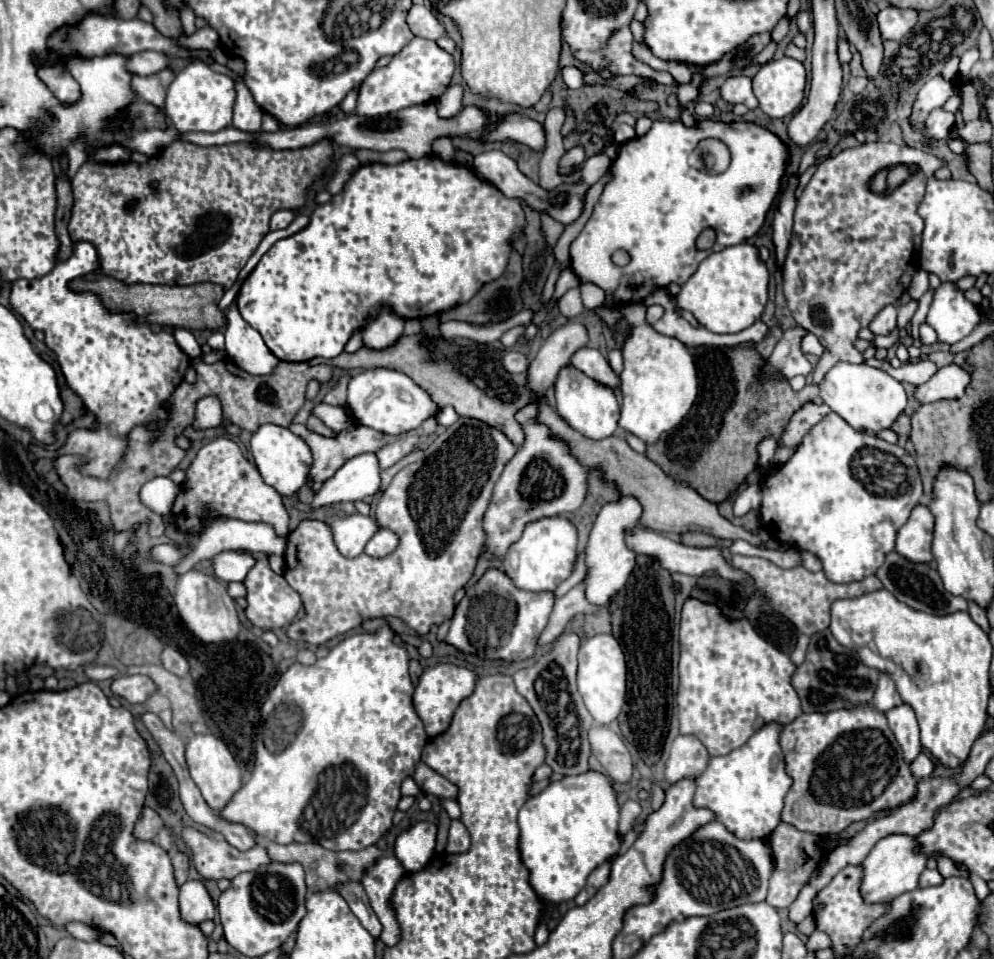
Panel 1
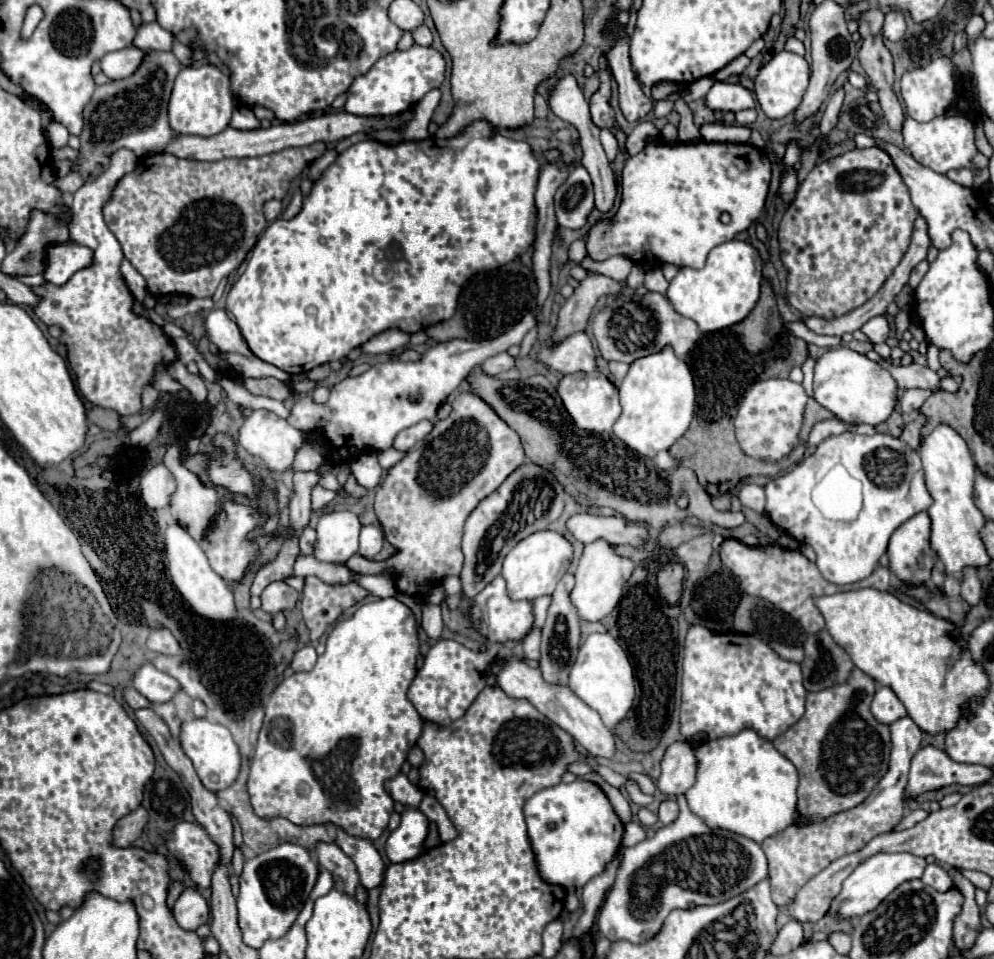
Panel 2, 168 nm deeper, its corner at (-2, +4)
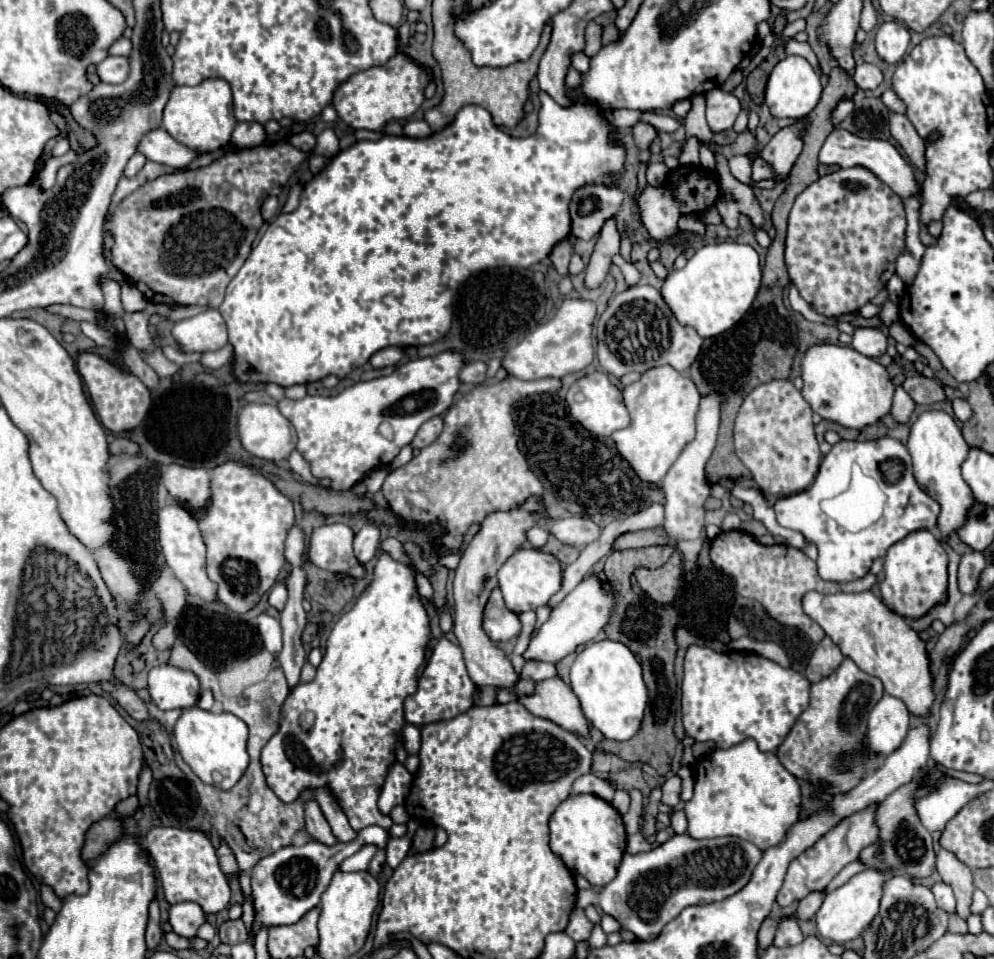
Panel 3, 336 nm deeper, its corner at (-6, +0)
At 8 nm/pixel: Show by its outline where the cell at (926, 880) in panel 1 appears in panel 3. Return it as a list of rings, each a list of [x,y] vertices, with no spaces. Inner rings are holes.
[[[934,883],[932,885],[932,893],[936,897],[936,903],[938,907],[942,907],[944,911],[948,913],[954,913],[956,911],[956,899],[954,899],[954,893],[952,893],[952,887],[948,887],[946,883]]]

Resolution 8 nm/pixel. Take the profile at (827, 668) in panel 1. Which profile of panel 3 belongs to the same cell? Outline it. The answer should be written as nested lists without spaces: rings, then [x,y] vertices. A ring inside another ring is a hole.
[[[824,637],[806,665],[806,679],[810,683],[818,683],[820,679],[824,679],[824,675],[830,675],[832,671],[836,671],[836,667],[840,667],[840,659],[844,659],[844,655],[838,645],[832,639]]]

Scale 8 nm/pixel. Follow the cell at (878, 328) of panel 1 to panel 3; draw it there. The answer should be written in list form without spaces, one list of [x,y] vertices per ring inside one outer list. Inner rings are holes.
[[[862,327],[862,329],[856,329],[854,339],[852,339],[852,347],[866,357],[880,357],[886,353],[888,337],[880,329]]]

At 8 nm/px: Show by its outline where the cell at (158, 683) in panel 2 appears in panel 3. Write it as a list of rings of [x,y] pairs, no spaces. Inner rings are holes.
[[[160,665],[148,673],[148,693],[160,709],[186,709],[198,701],[198,679],[190,671]]]

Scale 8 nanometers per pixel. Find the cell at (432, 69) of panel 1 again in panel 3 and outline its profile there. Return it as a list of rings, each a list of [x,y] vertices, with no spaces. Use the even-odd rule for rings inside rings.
[[[398,53],[386,65],[370,67],[352,75],[334,93],[332,105],[336,107],[340,119],[354,129],[380,131],[388,121],[410,119],[424,101],[424,89],[434,79],[430,67],[418,65],[408,53]]]

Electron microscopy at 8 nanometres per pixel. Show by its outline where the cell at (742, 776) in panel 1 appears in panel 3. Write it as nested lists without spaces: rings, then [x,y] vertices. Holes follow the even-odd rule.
[[[744,739],[728,749],[714,749],[710,757],[694,765],[694,795],[684,811],[694,839],[734,835],[766,851],[778,845],[788,827],[798,821],[800,785],[774,753],[760,751],[754,739]]]

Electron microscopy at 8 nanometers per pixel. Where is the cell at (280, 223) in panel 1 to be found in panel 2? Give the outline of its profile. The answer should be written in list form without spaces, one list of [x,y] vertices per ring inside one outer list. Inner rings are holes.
[[[278,199],[266,201],[266,205],[264,205],[264,217],[266,217],[266,221],[272,223],[274,219],[280,217],[280,213],[282,213],[282,203]]]

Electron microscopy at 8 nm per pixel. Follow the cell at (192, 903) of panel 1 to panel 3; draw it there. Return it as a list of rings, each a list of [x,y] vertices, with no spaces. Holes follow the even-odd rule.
[[[184,901],[170,907],[170,925],[174,933],[182,937],[196,937],[202,923],[206,923],[206,915],[204,911],[200,911],[198,903]]]

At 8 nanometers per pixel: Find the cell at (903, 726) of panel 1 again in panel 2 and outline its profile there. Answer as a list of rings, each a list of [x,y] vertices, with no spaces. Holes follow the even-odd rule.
[[[910,717],[898,719],[890,725],[892,735],[892,751],[890,751],[890,767],[888,773],[876,783],[872,793],[856,807],[848,811],[840,811],[836,815],[830,815],[828,819],[820,823],[812,823],[806,827],[790,825],[780,835],[766,839],[762,843],[762,851],[768,857],[770,867],[770,883],[772,883],[772,901],[776,905],[786,907],[800,887],[818,875],[822,869],[826,869],[832,861],[840,859],[842,855],[860,851],[870,839],[876,835],[892,831],[892,827],[902,819],[904,815],[904,787],[908,783],[908,769],[912,755],[920,749],[922,731],[916,727],[916,723]]]

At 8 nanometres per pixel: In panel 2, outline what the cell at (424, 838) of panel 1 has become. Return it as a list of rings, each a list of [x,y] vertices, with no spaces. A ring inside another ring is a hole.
[[[408,807],[402,813],[400,827],[390,833],[386,841],[386,855],[390,863],[404,863],[422,853],[422,843],[428,833],[428,819],[422,811]]]

